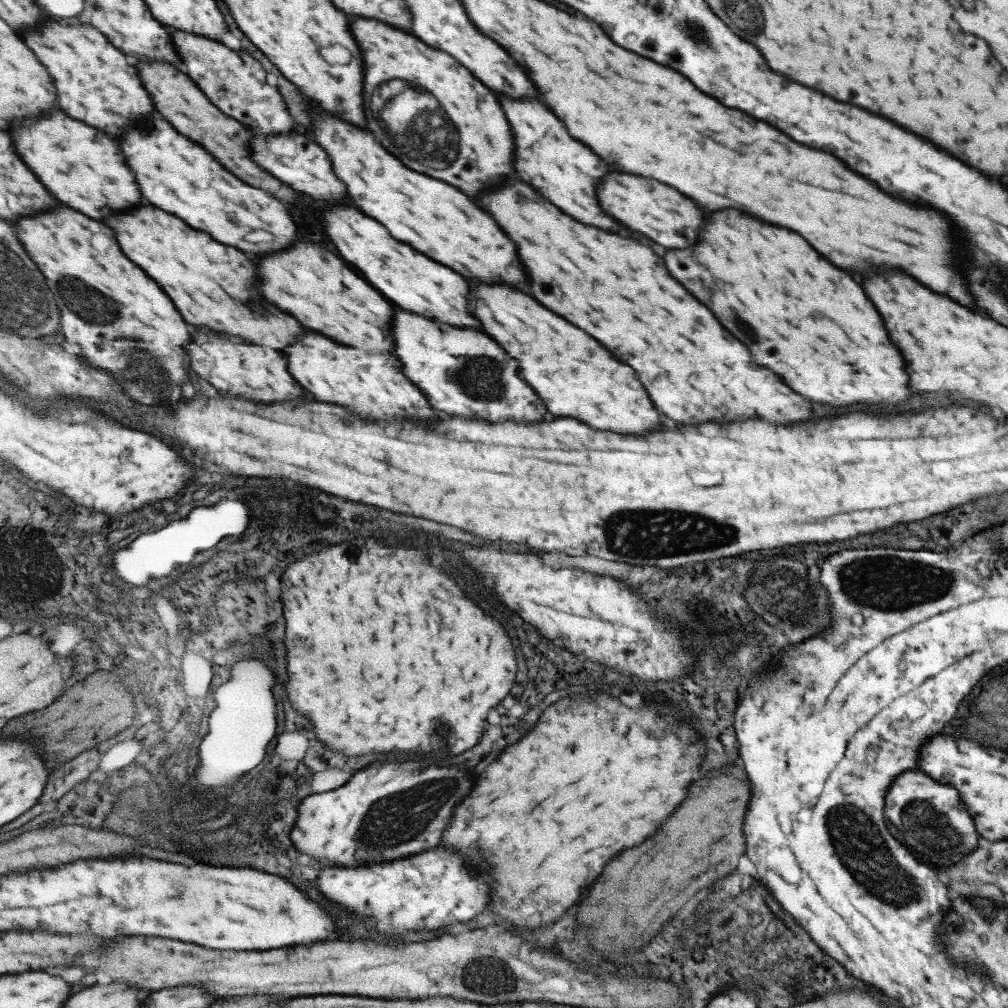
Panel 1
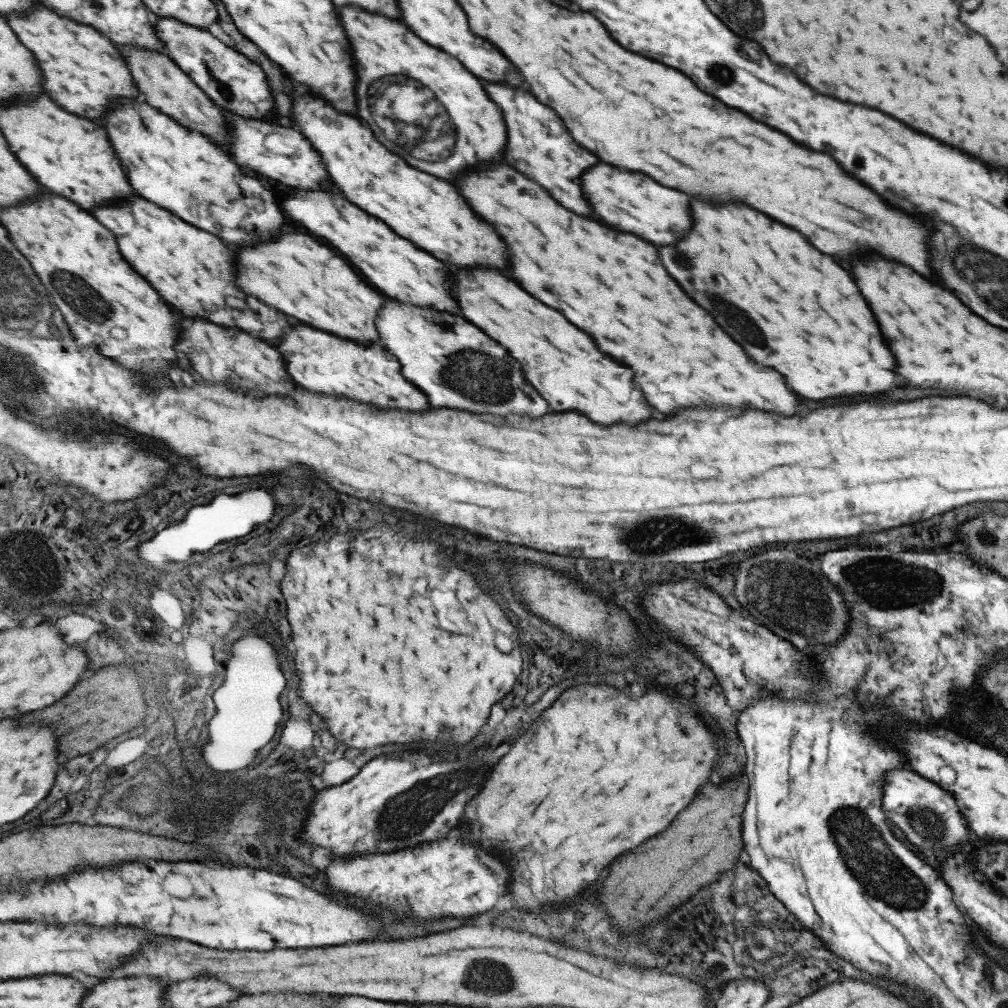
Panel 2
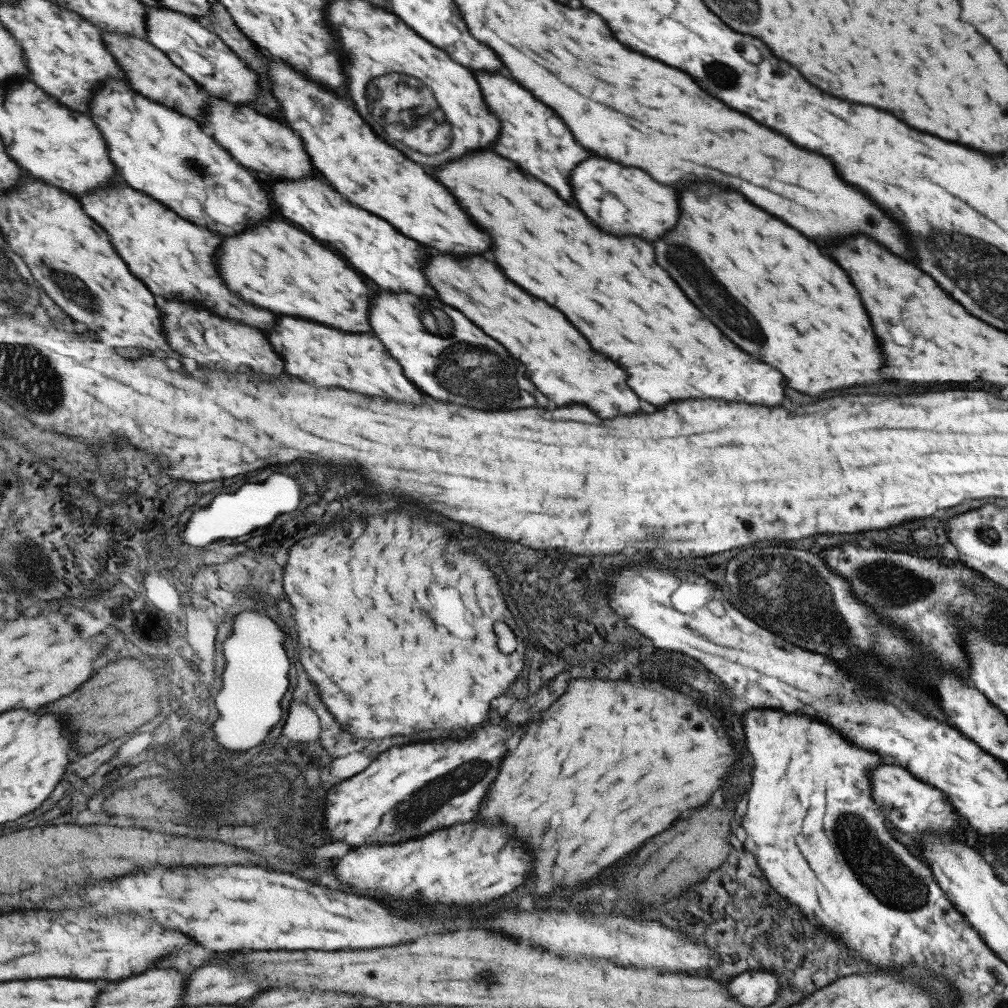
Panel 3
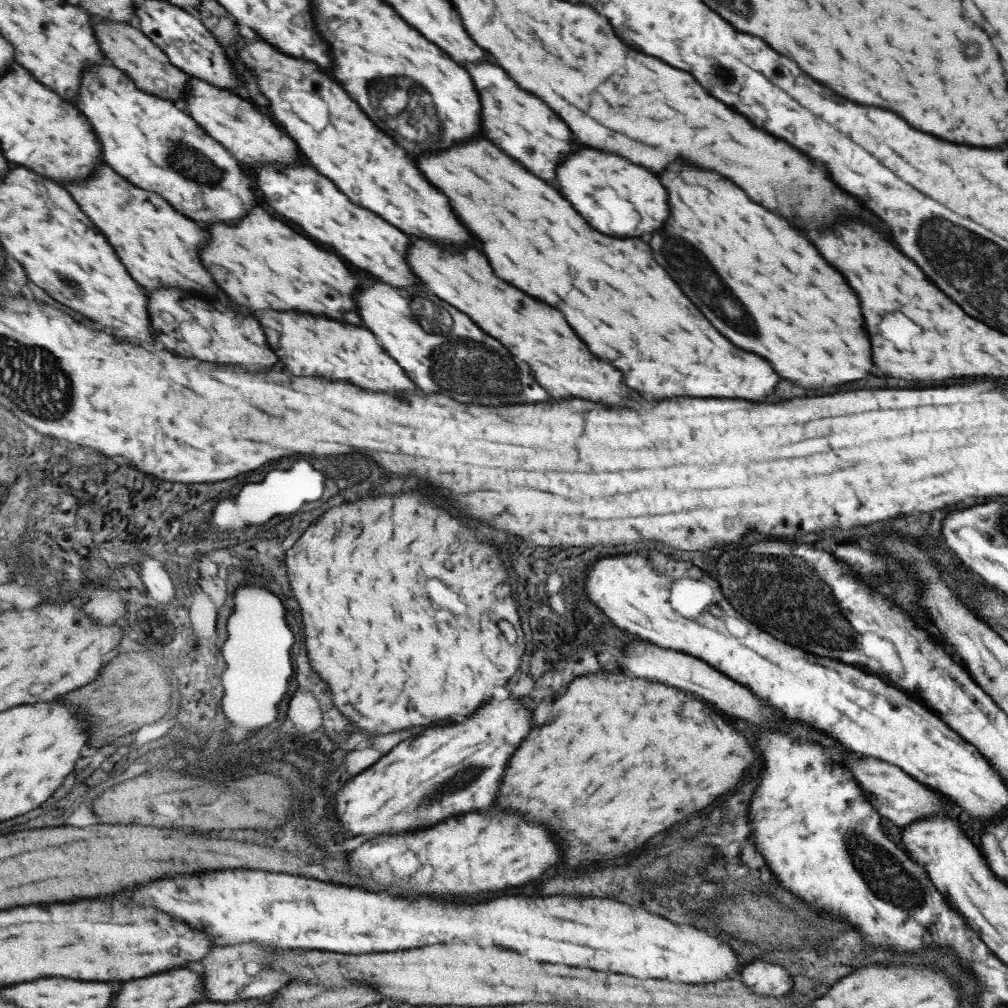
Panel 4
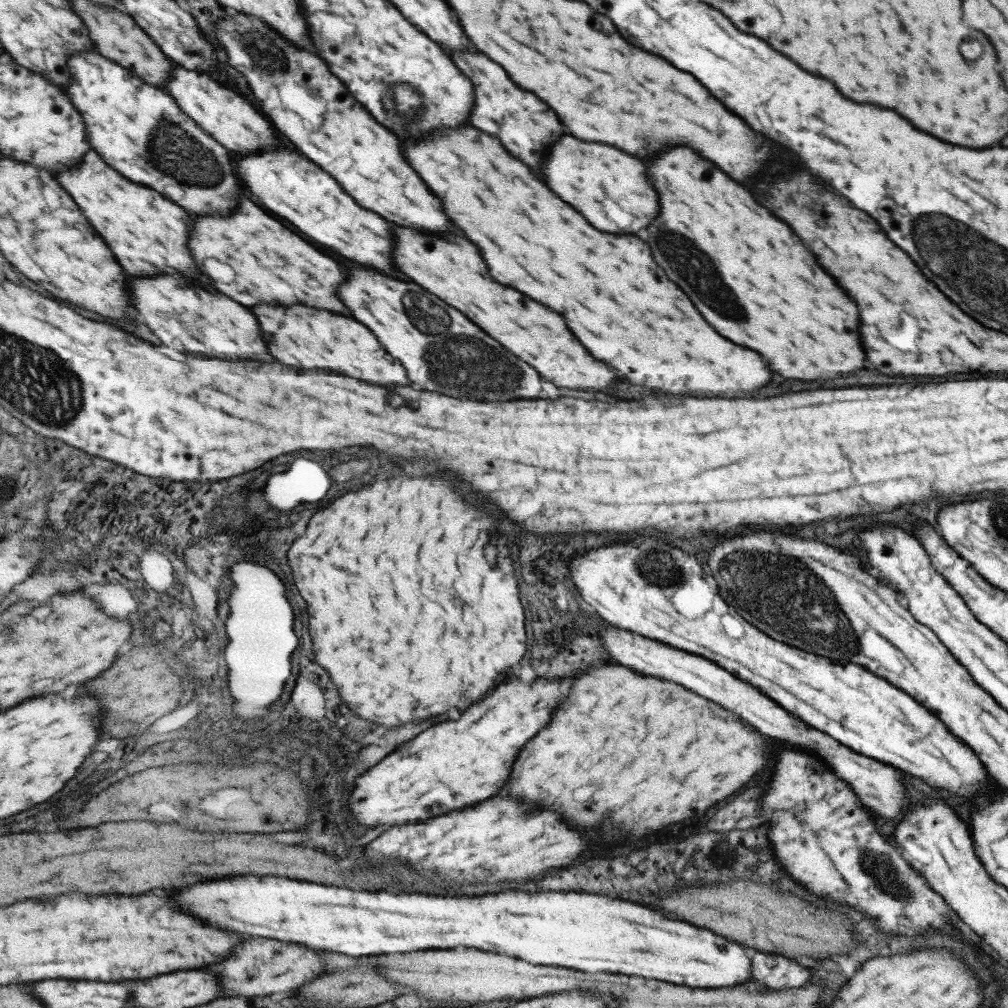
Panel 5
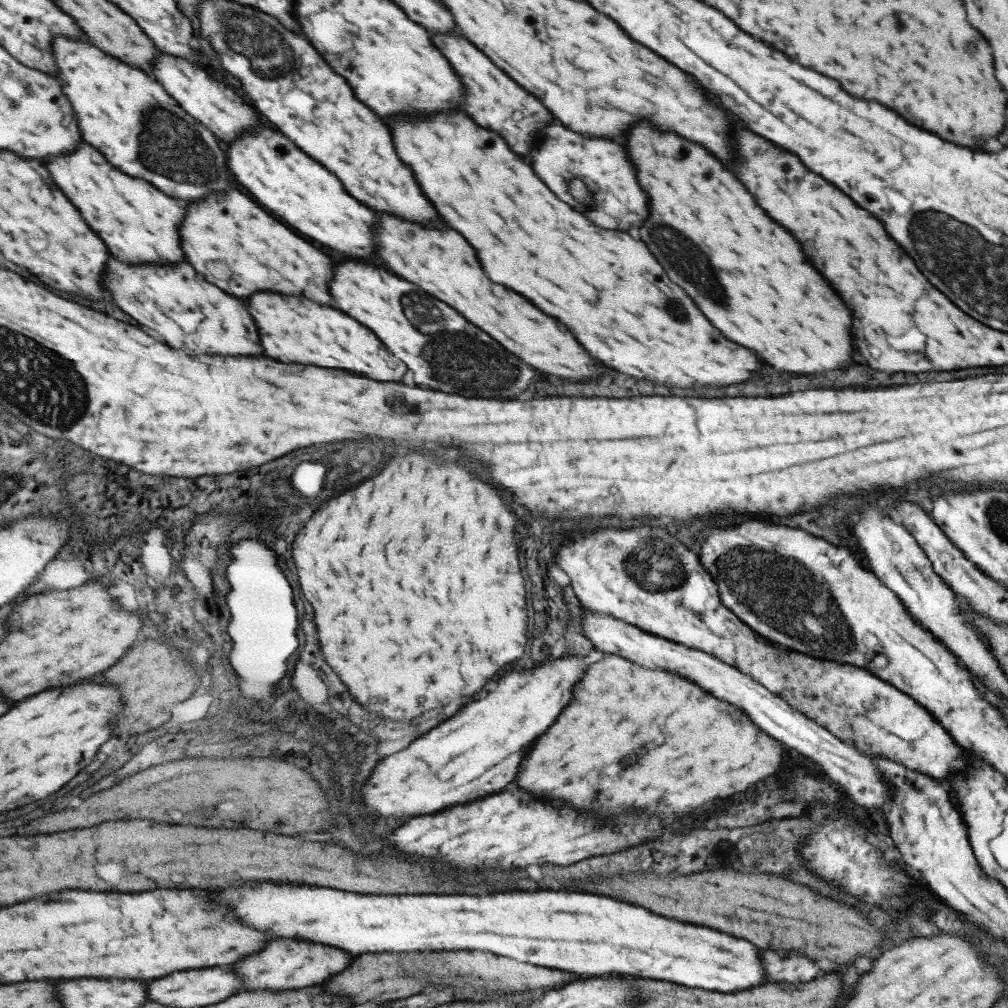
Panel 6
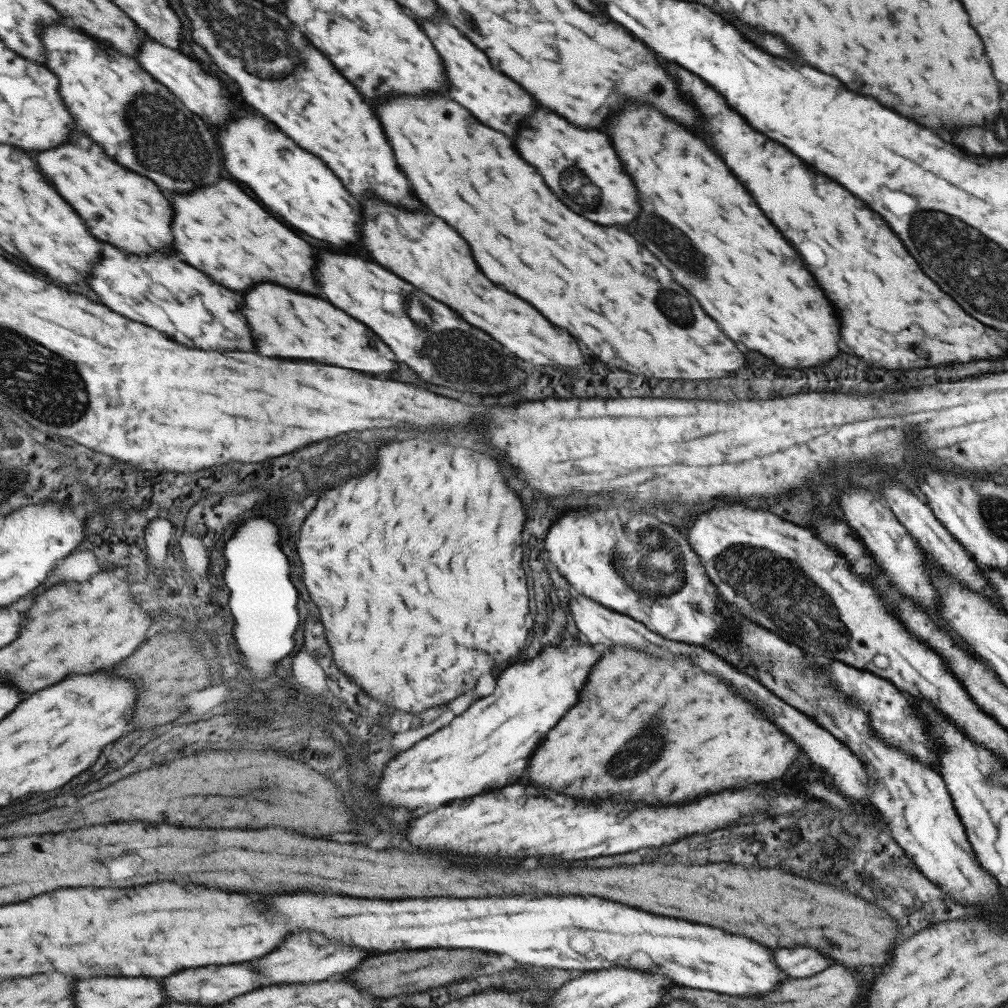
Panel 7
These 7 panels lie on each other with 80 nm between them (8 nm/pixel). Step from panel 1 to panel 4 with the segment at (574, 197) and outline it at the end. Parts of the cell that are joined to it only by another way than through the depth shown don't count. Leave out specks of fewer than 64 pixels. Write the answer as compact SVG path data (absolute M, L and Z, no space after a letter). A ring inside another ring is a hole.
M467 64L465 70L469 72L479 92L481 122L485 136L491 138L491 142L495 142L499 150L503 150L509 158L515 158L531 174L539 176L549 186L557 188L557 164L563 162L567 154L577 150L567 126L547 106L541 106L539 98L515 86L515 82L511 82L501 68L493 64Z

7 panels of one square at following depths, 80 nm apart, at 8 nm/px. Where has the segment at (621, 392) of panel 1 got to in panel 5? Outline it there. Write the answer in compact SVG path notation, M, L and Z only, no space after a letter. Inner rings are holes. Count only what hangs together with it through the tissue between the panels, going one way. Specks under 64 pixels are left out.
M393 226L393 234L393 258L399 272L419 284L423 290L439 296L445 304L463 312L471 322L475 322L475 326L483 328L487 336L491 336L513 356L535 368L543 380L551 382L557 388L569 390L607 392L613 386L615 372L587 354L587 350L567 330L563 318L523 296L521 292L497 284L489 276L479 250L471 242L453 234L449 234L449 238L417 234L401 226Z

